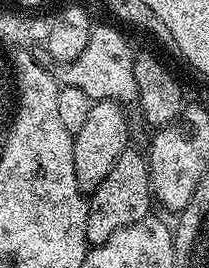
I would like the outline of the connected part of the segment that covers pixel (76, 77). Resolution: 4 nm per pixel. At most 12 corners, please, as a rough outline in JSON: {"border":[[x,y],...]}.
{"border":[[98,23],[65,84],[93,101],[137,99],[134,49]]}

